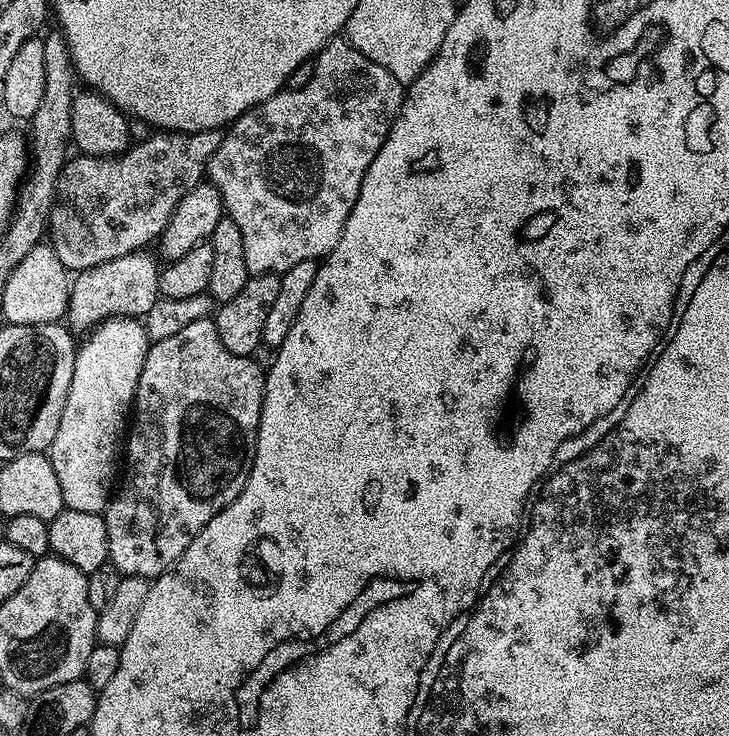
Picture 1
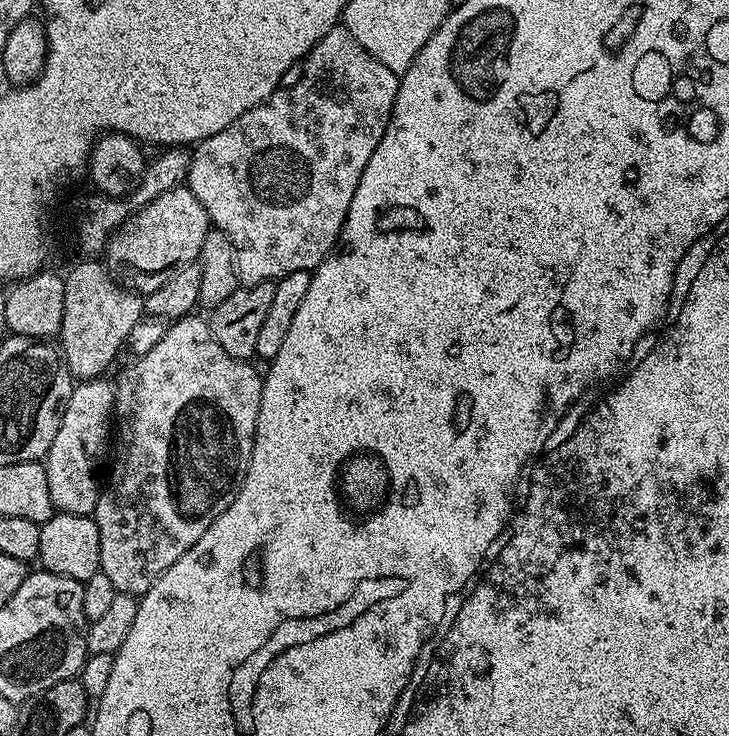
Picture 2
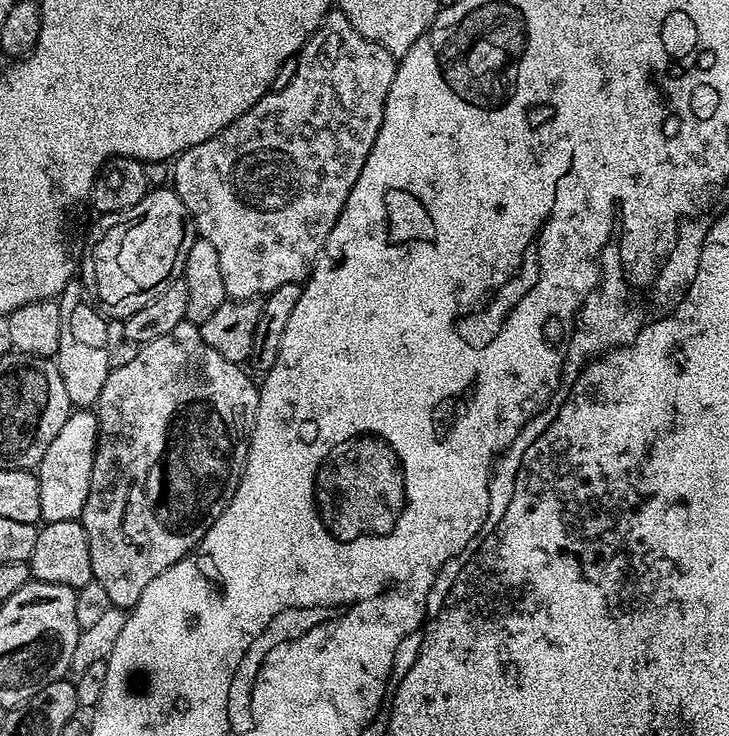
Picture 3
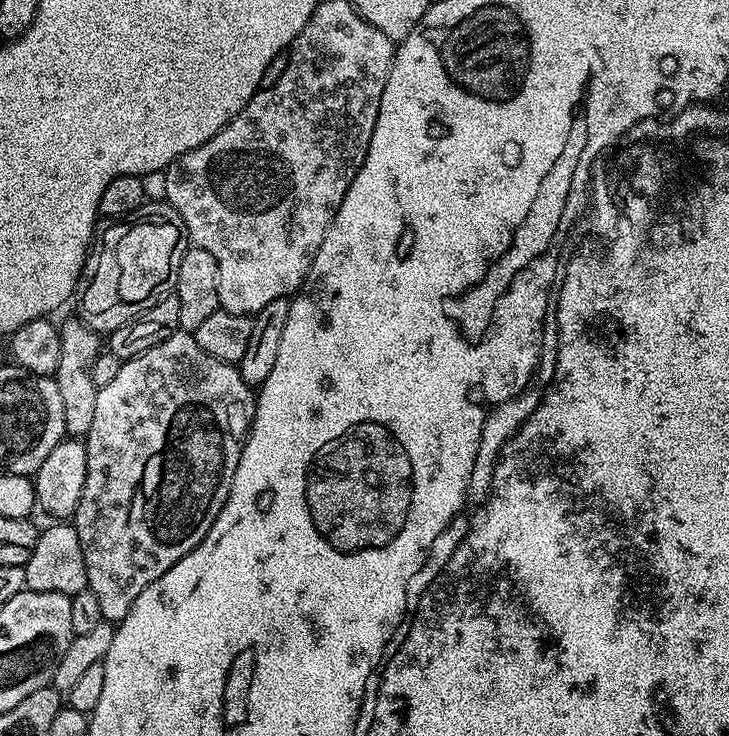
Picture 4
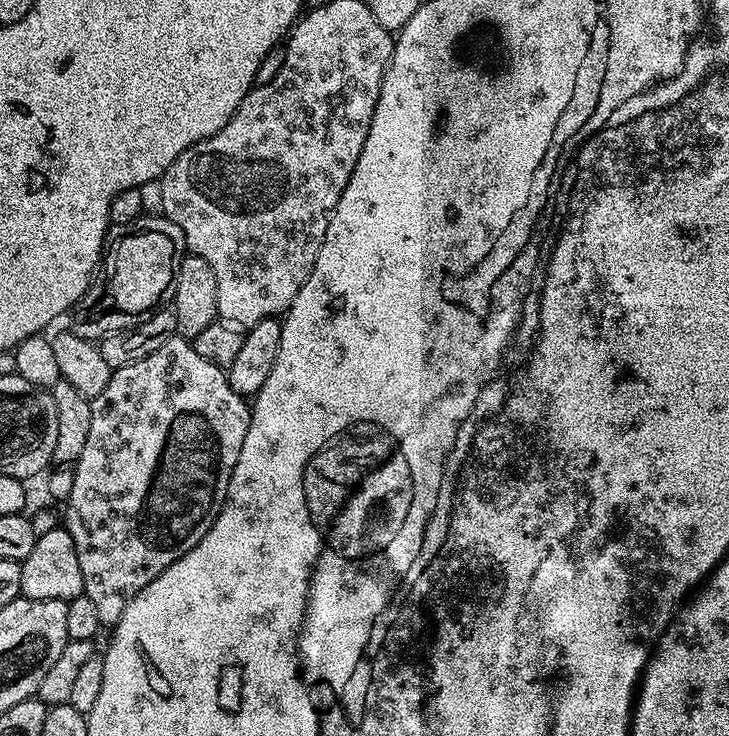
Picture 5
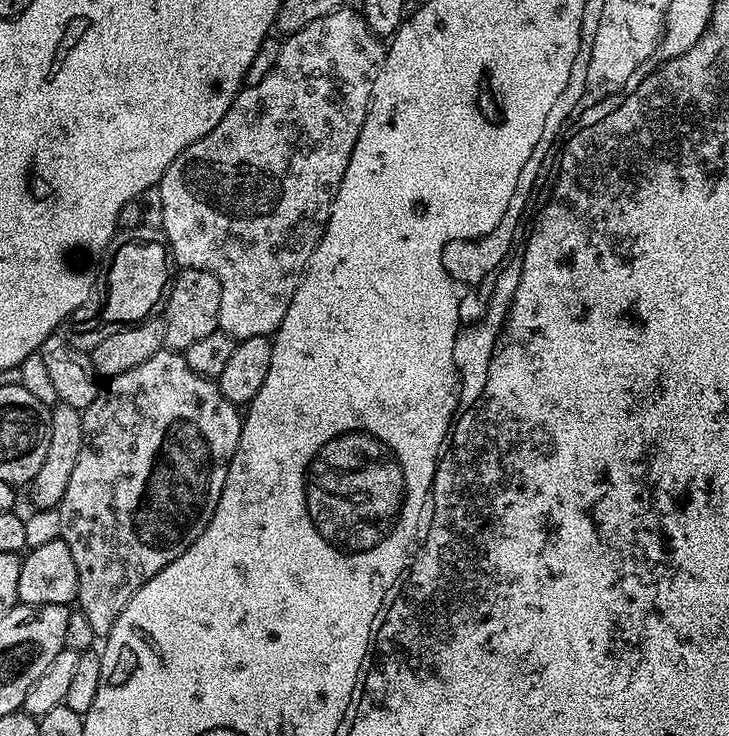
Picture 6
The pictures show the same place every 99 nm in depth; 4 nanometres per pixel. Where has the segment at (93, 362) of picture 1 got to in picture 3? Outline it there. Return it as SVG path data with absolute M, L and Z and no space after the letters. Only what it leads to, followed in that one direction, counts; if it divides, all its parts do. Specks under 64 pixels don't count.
M76 410L66 418L66 426L58 430L58 438L50 442L50 450L38 465L42 510L40 519L44 522L66 522L79 520L90 494L92 467L96 457L96 436L100 428L96 424L96 414L92 410Z

